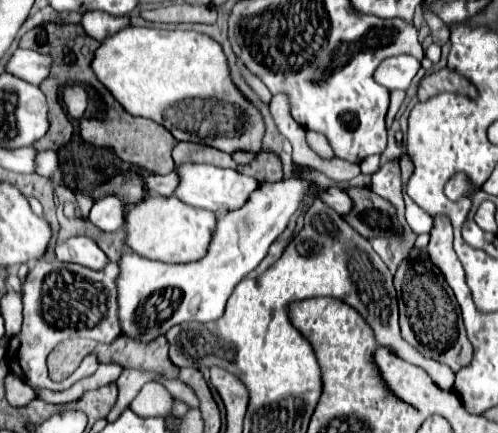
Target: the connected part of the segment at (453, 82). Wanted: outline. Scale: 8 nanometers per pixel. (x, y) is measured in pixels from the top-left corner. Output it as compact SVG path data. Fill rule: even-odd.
M443 68L443 70L437 70L437 72L433 72L433 74L429 74L429 76L425 76L421 80L417 100L425 102L425 100L429 100L429 98L433 98L433 96L437 96L441 92L477 96L473 84L465 76L461 76L461 74L457 74L457 72L449 70L449 68Z

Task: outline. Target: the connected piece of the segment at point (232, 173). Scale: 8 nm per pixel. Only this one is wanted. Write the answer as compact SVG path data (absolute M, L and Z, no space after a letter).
M185 162L181 166L175 166L175 172L179 176L179 184L173 194L183 204L215 212L217 216L223 216L223 214L227 214L227 210L235 210L237 206L243 206L243 202L247 202L249 194L255 190L255 186L259 186L259 182L251 176L239 174L237 170L229 170L229 168L215 168L213 164Z

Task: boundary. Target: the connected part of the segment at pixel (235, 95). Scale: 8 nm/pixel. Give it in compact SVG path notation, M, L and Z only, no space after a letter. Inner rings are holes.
M127 26L101 42L91 68L129 114L159 122L177 140L207 144L229 154L261 146L265 132L261 114L233 86L221 46L205 34Z

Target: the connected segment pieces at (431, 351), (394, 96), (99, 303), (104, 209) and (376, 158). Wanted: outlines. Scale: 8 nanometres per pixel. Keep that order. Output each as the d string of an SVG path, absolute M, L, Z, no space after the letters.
M413 248L407 260L401 262L401 266L395 272L395 290L401 310L401 332L403 338L413 344L423 356L435 358L453 370L459 370L471 362L473 346L467 340L463 320L457 310L457 300L453 296L453 290L447 286L443 274L437 266L429 262L429 256L419 248Z
M394 90L390 92L390 103L385 119L387 129L390 129L395 121L396 114L399 111L400 105L403 103L405 96L406 93L402 90Z
M35 262L25 278L25 282L21 284L23 288L23 326L21 332L15 336L15 340L19 340L19 348L13 352L13 358L7 360L7 366L11 370L11 374L15 374L17 378L21 378L27 386L31 386L35 392L41 388L47 390L67 390L71 388L79 378L77 378L77 370L63 382L53 382L47 374L47 354L65 338L91 338L97 342L113 342L119 336L119 318L115 318L117 314L117 306L115 306L115 274L117 274L117 266L115 262L109 262L103 270L91 270L87 266L81 264L67 264L67 262Z
M105 196L97 200L89 212L89 222L93 222L103 232L115 232L123 226L123 214L127 204L117 196Z
M376 154L371 155L363 160L363 162L361 162L359 165L361 173L366 175L374 174L379 168L380 158L381 156Z

